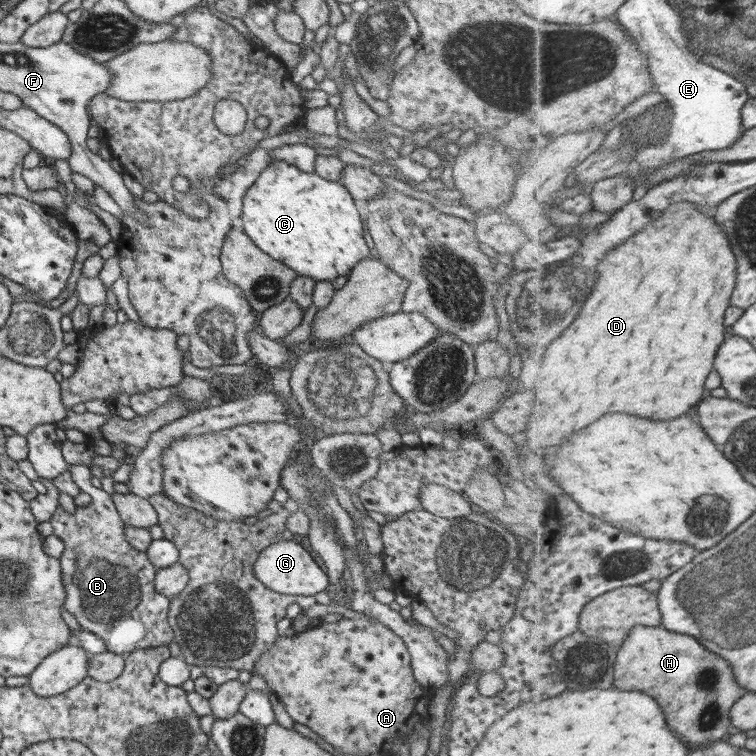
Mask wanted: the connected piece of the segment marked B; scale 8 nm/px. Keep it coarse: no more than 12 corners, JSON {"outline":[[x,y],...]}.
{"outline":[[101,489],[47,523],[62,607],[119,655],[173,641],[156,569]]}

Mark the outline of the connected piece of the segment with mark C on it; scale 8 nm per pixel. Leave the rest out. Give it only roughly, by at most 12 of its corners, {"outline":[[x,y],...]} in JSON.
{"outline":[[276,160],[241,232],[315,283],[369,254],[354,198]]}

